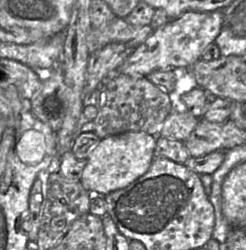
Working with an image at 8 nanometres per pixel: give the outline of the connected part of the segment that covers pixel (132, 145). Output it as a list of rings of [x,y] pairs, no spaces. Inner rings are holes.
[[[129,131],[100,139],[86,158],[80,182],[91,194],[107,195],[125,188],[142,176],[154,157],[156,137],[143,131]]]

